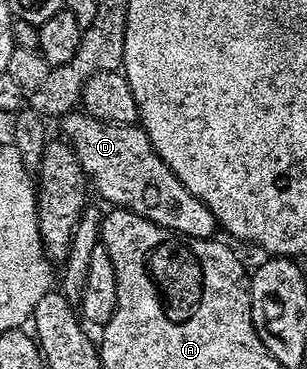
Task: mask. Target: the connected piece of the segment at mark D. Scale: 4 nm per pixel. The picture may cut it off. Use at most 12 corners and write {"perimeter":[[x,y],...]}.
{"perimeter":[[75,109],[61,134],[115,208],[209,239],[214,214],[141,126]]}

